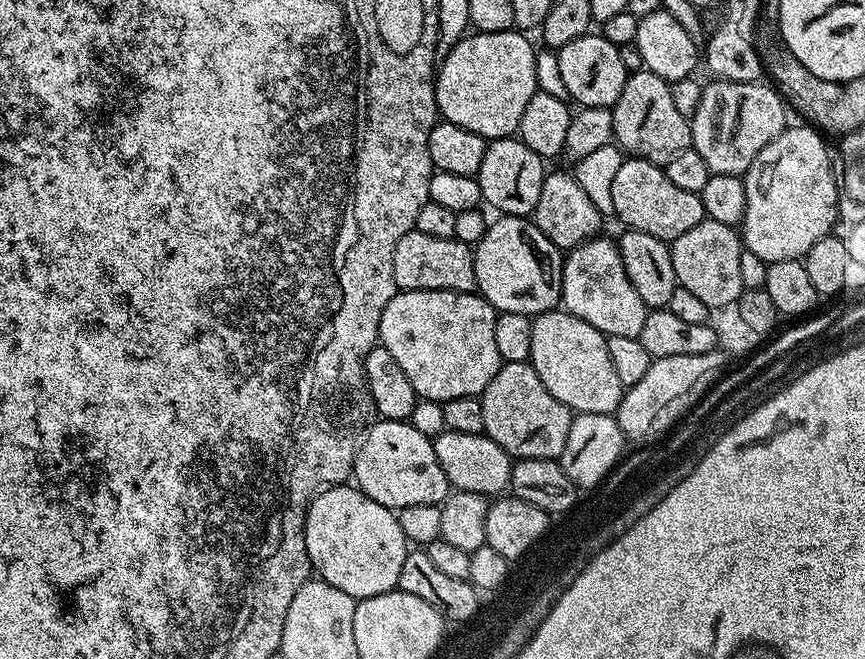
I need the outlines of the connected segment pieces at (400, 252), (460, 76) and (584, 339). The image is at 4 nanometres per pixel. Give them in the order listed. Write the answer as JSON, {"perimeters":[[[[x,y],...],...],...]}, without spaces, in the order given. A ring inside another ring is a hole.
{"perimeters":[[[[407,232],[394,246],[394,282],[408,294],[459,294],[476,292],[475,251],[455,238],[430,238],[430,234]]],[[[520,30],[507,32],[477,32],[465,35],[448,52],[443,53],[435,73],[436,107],[439,115],[447,123],[457,124],[474,134],[484,137],[485,141],[503,140],[519,133],[522,113],[534,98],[536,87],[537,49],[527,40]]],[[[563,310],[541,312],[532,322],[530,334],[530,363],[542,378],[542,386],[558,398],[573,413],[612,414],[624,397],[622,382],[618,382],[618,373],[610,363],[610,354],[606,350],[604,333],[594,330],[590,322],[572,316]]]]}

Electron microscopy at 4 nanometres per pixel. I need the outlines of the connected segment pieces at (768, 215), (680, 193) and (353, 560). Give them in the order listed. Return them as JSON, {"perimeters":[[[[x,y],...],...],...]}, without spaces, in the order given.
{"perimeters":[[[[811,126],[800,127],[804,128],[785,127],[784,131],[778,134],[778,138],[771,140],[758,154],[758,158],[754,158],[754,162],[748,167],[748,171],[742,177],[744,189],[746,190],[746,210],[742,221],[742,244],[747,251],[758,254],[758,258],[765,260],[768,265],[774,262],[782,262],[783,260],[800,260],[810,250],[810,246],[814,246],[814,242],[818,242],[822,237],[829,235],[835,229],[832,227],[838,224],[840,194],[838,191],[838,176],[834,171],[833,157],[832,160],[828,157],[828,148],[824,145],[825,137],[817,129]]],[[[625,158],[614,178],[614,214],[625,229],[642,230],[642,234],[654,234],[654,238],[671,242],[682,238],[686,230],[698,226],[706,219],[700,193],[681,190],[666,178],[663,167],[645,160]]],[[[347,483],[323,489],[312,497],[308,517],[304,520],[304,537],[313,573],[330,586],[338,586],[342,594],[350,594],[357,602],[393,591],[398,574],[402,574],[402,562],[406,562],[410,551],[408,540],[402,534],[402,526],[398,526],[396,512],[374,502],[374,498]]]]}

